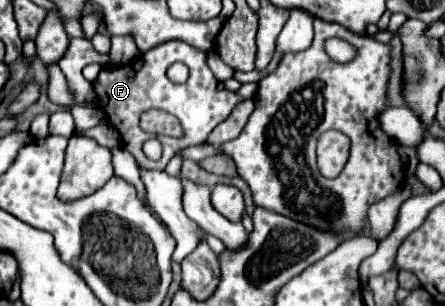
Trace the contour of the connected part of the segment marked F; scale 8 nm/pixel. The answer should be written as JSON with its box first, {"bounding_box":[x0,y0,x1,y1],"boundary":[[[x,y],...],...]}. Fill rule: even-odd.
{"bounding_box":[93,40,245,170],"boundary":[[[171,40],[167,44],[161,44],[161,46],[153,48],[153,50],[147,50],[133,64],[103,68],[99,72],[99,76],[95,78],[93,90],[97,94],[97,106],[105,112],[109,124],[123,136],[123,148],[127,148],[137,158],[137,164],[141,168],[145,168],[145,170],[165,170],[167,162],[175,156],[177,150],[193,146],[193,144],[203,144],[207,140],[207,136],[211,134],[211,130],[217,124],[221,124],[239,102],[245,100],[243,96],[239,96],[235,92],[229,92],[225,88],[223,90],[217,88],[217,80],[215,80],[213,72],[209,70],[209,66],[205,62],[205,56],[207,56],[205,52],[199,52],[185,42]],[[173,62],[183,62],[191,68],[187,84],[173,84],[167,78],[165,70]],[[149,108],[163,108],[165,112],[169,112],[173,116],[179,116],[179,122],[185,130],[183,138],[163,136],[159,139],[163,151],[161,160],[157,160],[157,162],[147,160],[147,156],[141,150],[143,142],[153,138],[151,134],[145,134],[139,128],[139,116]]]}

